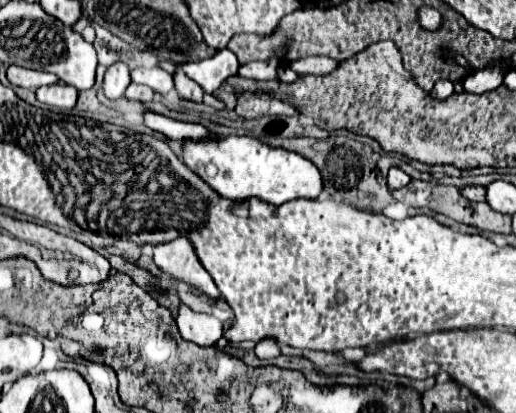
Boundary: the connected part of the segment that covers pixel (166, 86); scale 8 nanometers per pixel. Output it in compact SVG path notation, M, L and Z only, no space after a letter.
M161 67L131 69L131 81L151 87L155 93L169 93L173 89L173 77Z

